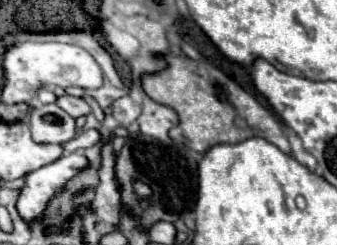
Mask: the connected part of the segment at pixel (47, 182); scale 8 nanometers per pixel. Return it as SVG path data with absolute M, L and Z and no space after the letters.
M82 151L66 153L62 159L44 165L26 175L26 183L16 201L18 215L26 223L42 221L48 203L72 181L84 167L88 167L88 159Z

